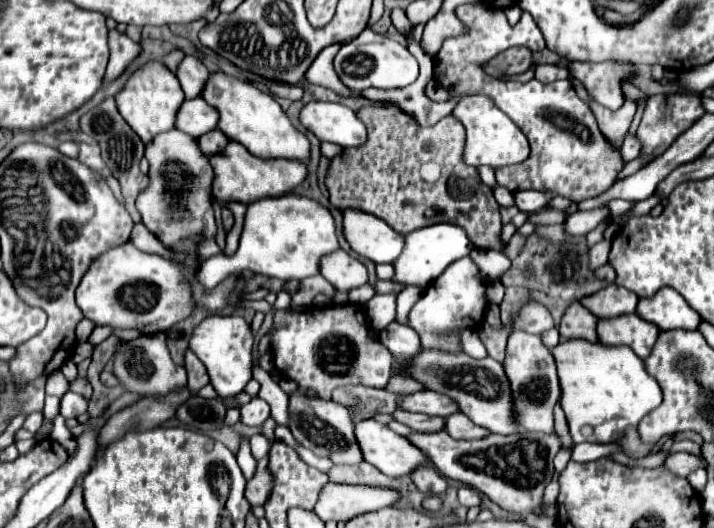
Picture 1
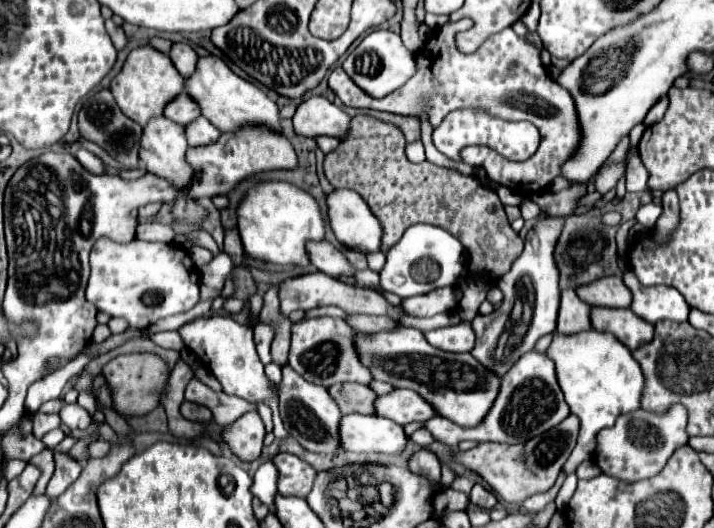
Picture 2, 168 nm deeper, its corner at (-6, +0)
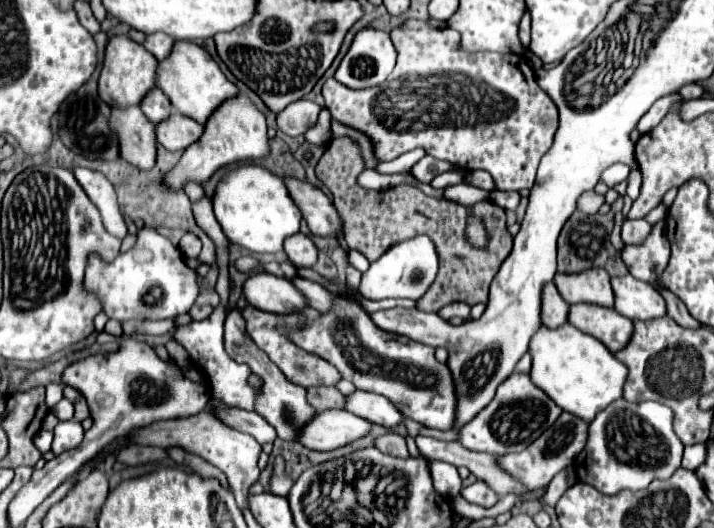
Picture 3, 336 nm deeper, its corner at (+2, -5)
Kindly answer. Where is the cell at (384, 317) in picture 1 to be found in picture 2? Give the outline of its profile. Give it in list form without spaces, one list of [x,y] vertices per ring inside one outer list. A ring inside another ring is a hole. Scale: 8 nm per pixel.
[[[413,225],[405,231],[401,241],[387,251],[387,263],[381,271],[381,287],[405,299],[445,285],[455,285],[467,271],[467,253],[457,237],[435,225]]]

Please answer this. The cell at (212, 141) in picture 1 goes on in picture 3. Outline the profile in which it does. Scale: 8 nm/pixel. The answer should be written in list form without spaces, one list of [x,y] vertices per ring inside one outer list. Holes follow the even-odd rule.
[[[179,112],[171,114],[163,122],[157,124],[157,142],[165,146],[167,150],[185,150],[189,144],[193,144],[201,136],[203,126]]]

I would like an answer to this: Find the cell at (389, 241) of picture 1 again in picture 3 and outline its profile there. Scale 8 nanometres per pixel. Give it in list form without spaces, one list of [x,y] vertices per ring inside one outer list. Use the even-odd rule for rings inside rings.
[[[283,178],[285,188],[289,196],[293,198],[295,206],[301,210],[309,230],[317,236],[333,236],[337,238],[339,232],[343,230],[343,222],[331,204],[331,200],[313,184],[307,180],[297,180],[297,178]]]

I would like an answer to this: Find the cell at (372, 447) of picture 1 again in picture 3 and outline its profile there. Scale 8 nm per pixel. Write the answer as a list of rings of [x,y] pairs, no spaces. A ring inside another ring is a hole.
[[[323,410],[299,430],[297,442],[311,450],[335,450],[365,436],[369,430],[371,422],[347,410]]]

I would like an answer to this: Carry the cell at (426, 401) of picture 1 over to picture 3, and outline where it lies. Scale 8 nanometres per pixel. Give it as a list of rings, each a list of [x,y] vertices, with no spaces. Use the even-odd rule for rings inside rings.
[[[355,390],[353,394],[345,396],[345,410],[369,422],[381,424],[385,428],[391,428],[405,420],[401,412],[387,398],[381,398],[379,394],[363,392],[363,390]]]

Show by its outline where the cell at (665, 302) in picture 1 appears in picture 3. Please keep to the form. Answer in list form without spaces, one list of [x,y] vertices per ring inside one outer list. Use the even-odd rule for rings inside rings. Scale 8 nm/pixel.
[[[631,274],[627,276],[613,276],[611,278],[613,294],[615,294],[615,310],[627,318],[639,318],[639,320],[651,320],[661,318],[667,314],[665,302],[653,286],[635,280]]]

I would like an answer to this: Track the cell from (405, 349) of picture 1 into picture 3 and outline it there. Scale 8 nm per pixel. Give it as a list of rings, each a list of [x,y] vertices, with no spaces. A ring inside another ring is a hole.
[[[297,276],[291,278],[291,282],[307,298],[307,302],[309,302],[311,308],[315,308],[319,312],[325,312],[333,304],[331,294],[321,284],[311,282],[311,280],[303,280],[303,278],[297,278]]]

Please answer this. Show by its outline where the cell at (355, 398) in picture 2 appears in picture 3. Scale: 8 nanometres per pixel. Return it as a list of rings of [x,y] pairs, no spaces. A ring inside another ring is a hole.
[[[313,386],[307,388],[307,402],[317,410],[329,410],[329,408],[343,408],[345,396],[335,386]]]

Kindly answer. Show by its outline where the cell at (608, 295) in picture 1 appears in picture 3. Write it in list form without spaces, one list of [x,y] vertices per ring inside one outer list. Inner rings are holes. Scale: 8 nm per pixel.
[[[603,268],[583,270],[579,274],[555,274],[555,286],[567,304],[589,302],[599,306],[613,306],[613,290],[609,274]]]

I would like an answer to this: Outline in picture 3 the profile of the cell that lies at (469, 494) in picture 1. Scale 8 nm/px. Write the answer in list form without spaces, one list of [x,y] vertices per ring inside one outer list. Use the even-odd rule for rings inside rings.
[[[477,480],[475,484],[467,486],[461,490],[461,496],[471,502],[471,504],[479,504],[479,506],[485,506],[485,508],[491,508],[493,504],[497,504],[499,496],[495,494],[495,490],[491,490],[485,482]]]

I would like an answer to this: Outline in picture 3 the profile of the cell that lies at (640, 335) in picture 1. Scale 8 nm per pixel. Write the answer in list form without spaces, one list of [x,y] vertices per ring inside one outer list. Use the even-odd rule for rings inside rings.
[[[573,304],[569,308],[569,322],[581,332],[601,340],[613,354],[619,352],[633,334],[633,322],[613,308]]]

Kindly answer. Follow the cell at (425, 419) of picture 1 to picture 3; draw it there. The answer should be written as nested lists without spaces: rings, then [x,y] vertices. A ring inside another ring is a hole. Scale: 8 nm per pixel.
[[[513,372],[499,388],[493,398],[493,402],[477,414],[469,424],[465,424],[461,432],[461,444],[475,452],[489,452],[495,456],[505,456],[509,452],[521,452],[531,442],[535,442],[547,428],[553,426],[553,422],[559,418],[563,410],[543,392],[539,390],[529,374]]]

